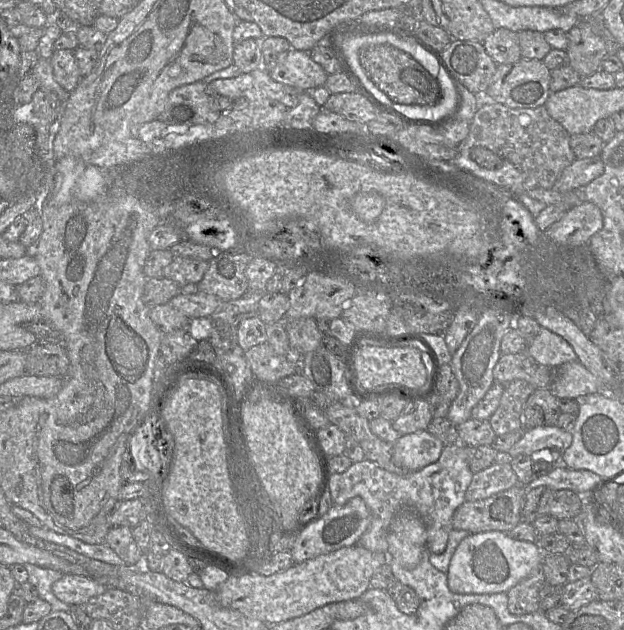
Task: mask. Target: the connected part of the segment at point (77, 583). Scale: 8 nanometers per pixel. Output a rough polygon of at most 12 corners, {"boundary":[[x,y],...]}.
{"boundary":[[64,574],[52,585],[63,603],[78,606],[103,594],[103,583]]}

